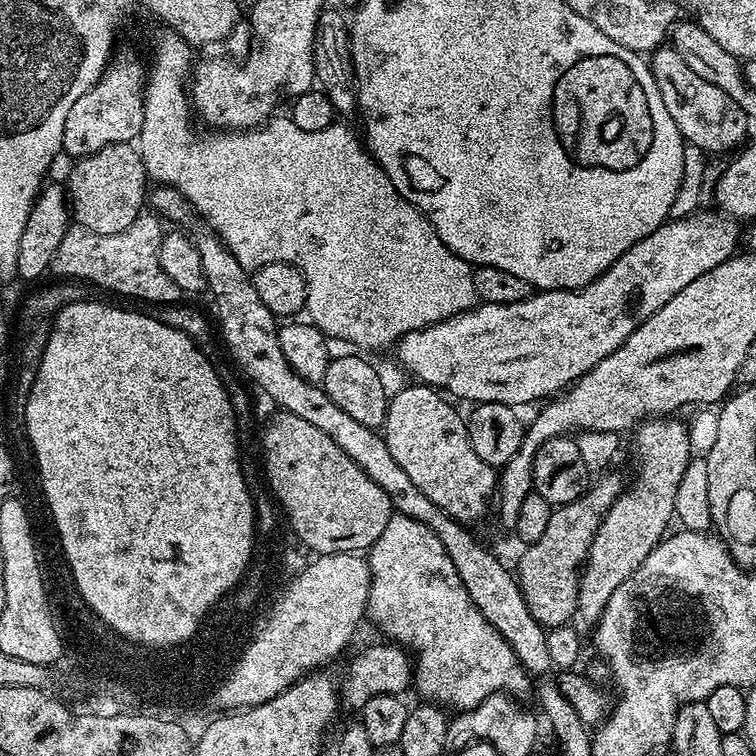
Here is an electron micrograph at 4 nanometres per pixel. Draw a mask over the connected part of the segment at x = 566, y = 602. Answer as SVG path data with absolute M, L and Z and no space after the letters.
M610 473L597 477L589 489L574 502L555 507L545 533L536 542L527 545L522 550L524 552L520 556L518 570L516 569L517 584L531 616L545 629L557 628L559 625L569 623L575 617L579 577L583 564L587 561L589 548L593 544L594 534L597 533L598 526L605 514L608 513L610 506L626 488L625 481L622 482L620 475Z

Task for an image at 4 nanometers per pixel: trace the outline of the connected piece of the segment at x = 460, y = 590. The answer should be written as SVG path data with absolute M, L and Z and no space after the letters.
M393 514L378 542L372 544L366 559L372 575L367 619L372 619L388 635L385 637L391 643L414 654L414 692L416 688L421 701L462 713L476 708L488 696L517 694L527 690L529 673L518 662L510 642L506 642L494 626L490 626L478 606L474 606L470 594L466 594L466 586L462 586L454 570L454 562L450 562L444 553L442 542L434 530L414 518Z

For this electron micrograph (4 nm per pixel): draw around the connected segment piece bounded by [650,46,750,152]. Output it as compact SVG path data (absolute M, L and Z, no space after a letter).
M657 48L651 53L650 67L658 94L662 94L662 104L666 106L670 118L674 118L676 129L691 147L693 144L704 152L728 152L731 148L739 149L749 139L750 121L738 102L734 102L730 94L722 94L718 86L710 86L706 78L698 78L698 74L686 66L682 54L678 54L675 48Z

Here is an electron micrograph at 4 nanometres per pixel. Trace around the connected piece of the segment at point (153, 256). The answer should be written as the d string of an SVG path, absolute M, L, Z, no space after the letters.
M142 214L126 230L118 230L118 234L94 234L79 226L70 226L66 234L62 234L62 243L58 246L58 254L54 254L51 271L57 272L57 277L67 278L72 282L91 282L100 288L109 288L120 296L133 296L136 300L149 300L149 305L175 304L181 299L182 293L166 274L160 265L160 244L164 241L165 229L160 229L161 221L155 215Z

